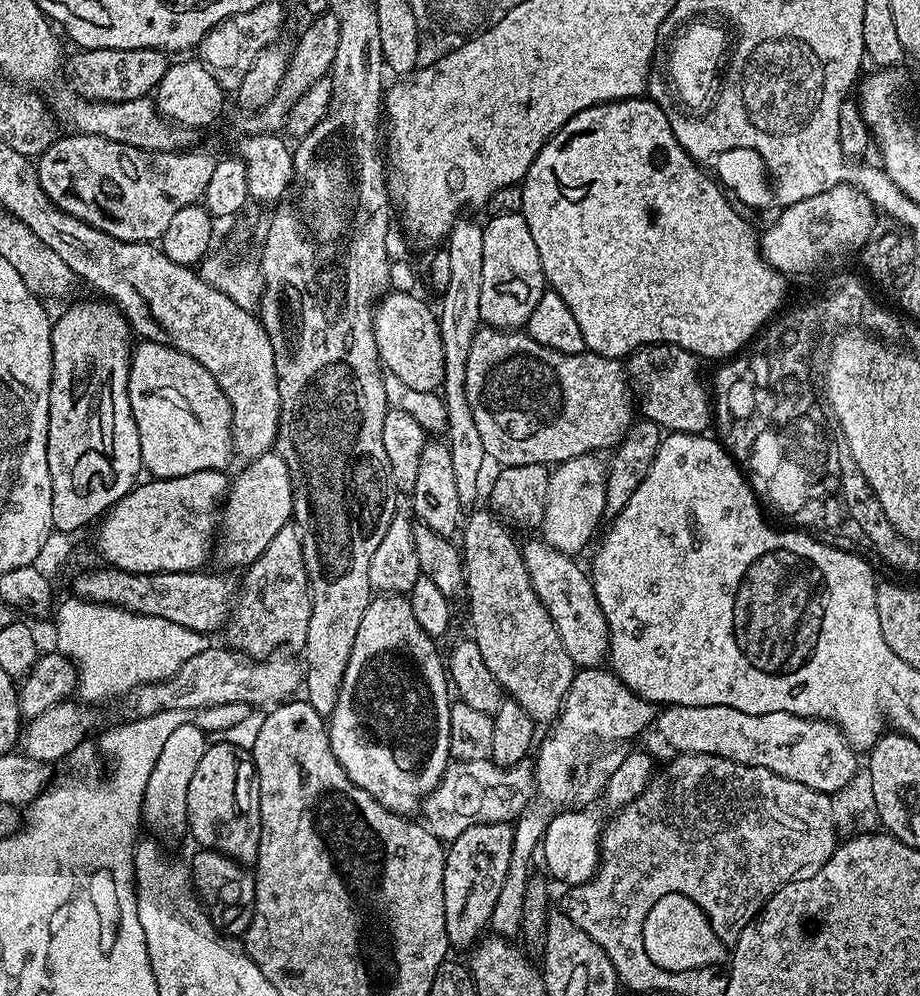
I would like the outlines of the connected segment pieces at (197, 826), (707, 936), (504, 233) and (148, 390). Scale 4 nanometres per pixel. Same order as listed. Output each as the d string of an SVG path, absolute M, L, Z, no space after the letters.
M209 743L190 781L186 806L187 831L200 848L221 852L245 866L255 865L260 850L260 787L247 747Z
M666 894L658 898L658 903L646 914L646 922L642 922L642 930L651 938L659 932L672 936L672 952L664 952L664 967L675 972L702 970L706 964L720 964L729 959L729 949L714 934L714 926L708 916L698 906L698 902L690 902L682 894Z
M520 212L492 216L489 221L483 225L482 234L480 318L489 328L520 330L527 325L534 306L538 306L538 298L546 291L542 258L538 258L538 246L534 246L530 226L526 226Z
M153 340L137 343L128 365L128 397L138 426L140 462L149 477L165 480L211 468L220 470L225 467L224 460L233 459L230 402L214 380L214 374L190 354Z

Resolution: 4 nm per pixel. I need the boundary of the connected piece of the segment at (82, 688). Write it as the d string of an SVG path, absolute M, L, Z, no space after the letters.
M69 598L55 609L56 644L55 647L63 656L73 661L78 669L78 696L81 701L100 700L103 696L120 696L141 688L144 684L156 684L168 680L183 664L190 662L194 654L206 650L210 640L203 632L188 630L178 626L178 622L166 622L166 618L139 616L109 604L95 604L89 600Z

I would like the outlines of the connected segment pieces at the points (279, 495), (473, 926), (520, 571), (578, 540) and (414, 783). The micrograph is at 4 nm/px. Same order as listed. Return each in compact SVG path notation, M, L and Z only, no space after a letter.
M274 450L267 452L256 460L247 461L243 467L237 476L231 477L230 491L222 504L222 535L214 548L215 559L220 559L228 570L247 569L249 564L260 557L262 550L274 542L274 534L278 534L278 530L282 530L282 526L292 520L292 472L278 453Z
M511 823L475 824L462 830L462 834L458 834L458 838L447 845L444 854L443 909L446 913L446 934L453 949L466 950L475 945L491 923L494 905L498 902L499 891L506 882L506 872L510 867L512 830Z
M490 510L485 512L467 513L466 519L462 524L462 536L464 532L464 544L462 543L462 555L464 557L464 579L466 581L466 597L468 596L468 616L472 619L471 635L476 641L478 650L482 650L482 658L486 662L486 667L490 669L490 674L494 674L494 678L500 683L500 687L511 699L518 702L518 706L522 706L522 710L526 710L526 714L530 714L530 718L537 722L555 721L556 716L560 713L560 707L564 704L566 694L570 690L570 682L576 677L577 667L570 658L570 654L566 654L566 646L562 646L562 638L558 638L558 630L554 630L554 622L550 618L550 614L546 614L546 606L542 606L542 602L538 598L538 594L534 590L534 586L530 582L530 574L526 570L526 562L521 545L516 545L516 540L507 532L509 529L505 523L496 514Z
M596 454L570 458L555 465L548 473L550 490L546 494L546 514L540 523L539 531L544 543L570 557L575 557L576 552L587 546L588 539L597 535L596 527L599 526L600 520L605 519L608 469L605 461L600 461L600 458Z
M373 595L358 625L358 638L354 638L354 654L350 654L338 706L327 721L330 746L342 770L366 794L400 816L411 817L421 811L424 800L436 789L450 763L450 681L445 657L442 652L440 656L436 644L418 626L407 595Z

